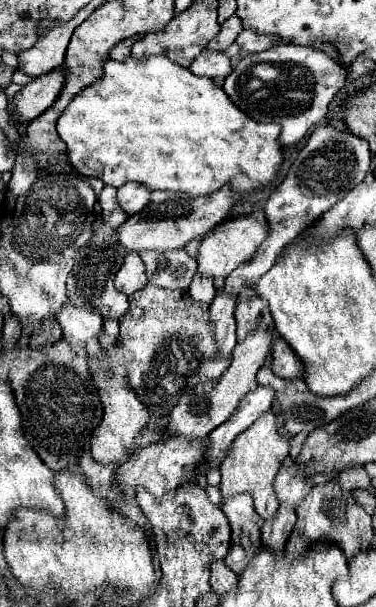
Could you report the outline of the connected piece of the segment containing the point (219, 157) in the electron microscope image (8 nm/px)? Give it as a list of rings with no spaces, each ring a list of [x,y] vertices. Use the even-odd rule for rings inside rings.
[[[163,55],[135,61],[107,61],[103,77],[83,89],[57,121],[59,137],[67,143],[71,165],[87,177],[97,177],[105,185],[121,187],[129,181],[149,189],[181,191],[189,195],[211,195],[229,185],[237,199],[271,187],[279,179],[283,147],[279,143],[281,127],[277,123],[259,123],[249,119],[209,77],[199,77],[189,69],[175,65]]]

